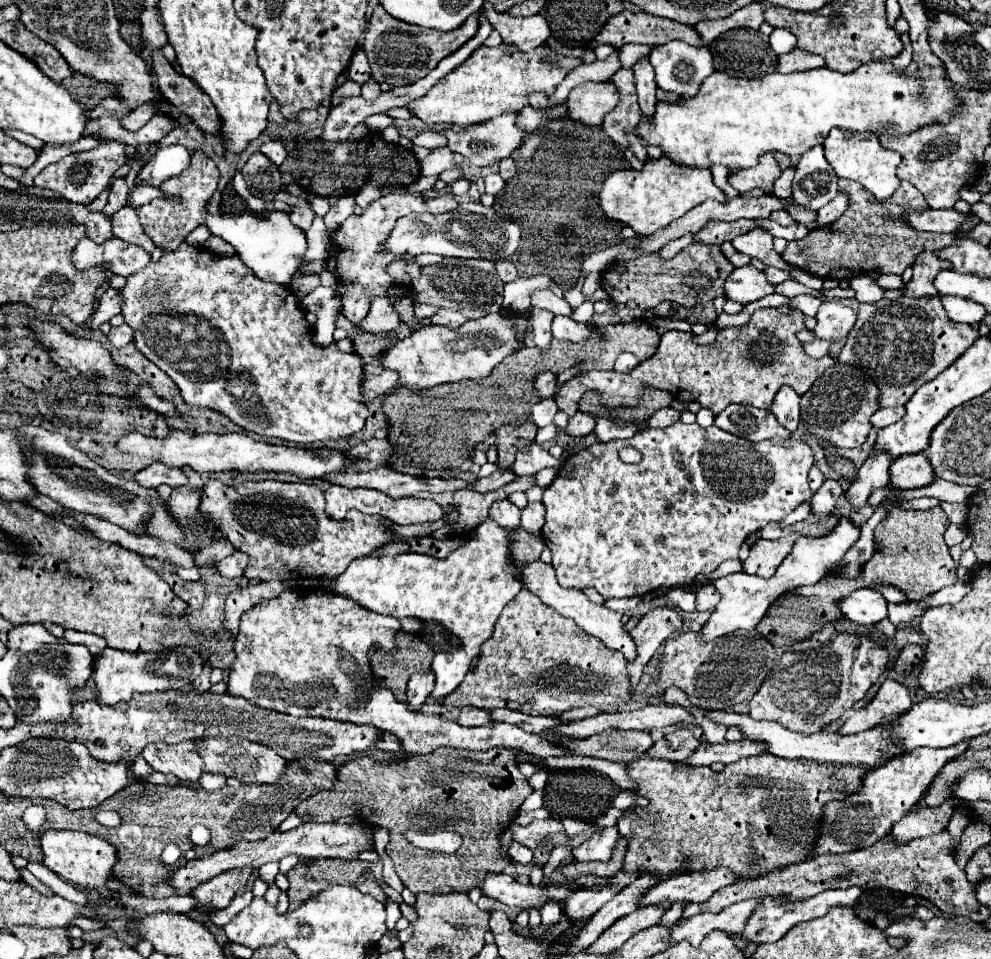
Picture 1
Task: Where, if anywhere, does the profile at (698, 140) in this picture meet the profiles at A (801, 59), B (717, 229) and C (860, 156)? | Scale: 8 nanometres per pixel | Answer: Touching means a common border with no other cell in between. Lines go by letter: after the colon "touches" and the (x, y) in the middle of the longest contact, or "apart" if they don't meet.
A: touches (801, 71)
B: apart
C: touches (849, 134)

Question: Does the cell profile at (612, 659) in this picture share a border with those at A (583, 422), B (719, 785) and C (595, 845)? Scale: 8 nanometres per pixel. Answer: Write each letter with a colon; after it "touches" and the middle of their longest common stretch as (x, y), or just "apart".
A: apart
B: apart
C: apart

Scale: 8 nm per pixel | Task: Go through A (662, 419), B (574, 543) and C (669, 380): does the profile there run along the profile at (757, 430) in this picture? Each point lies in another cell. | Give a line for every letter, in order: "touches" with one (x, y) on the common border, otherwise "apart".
A: apart
B: touches (746, 438)
C: touches (743, 404)

